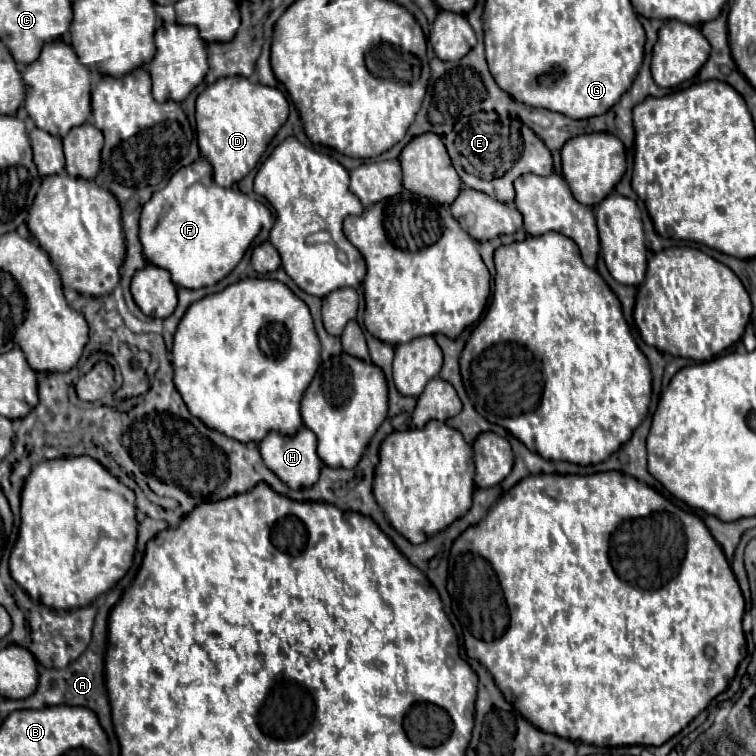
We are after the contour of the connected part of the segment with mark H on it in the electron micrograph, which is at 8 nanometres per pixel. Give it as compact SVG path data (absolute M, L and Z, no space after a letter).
M301 426L293 436L269 432L259 442L259 452L261 452L261 458L265 460L265 466L273 474L277 474L289 488L307 488L307 486L313 486L319 478L321 460L317 456L317 436L313 436L313 432L309 432L309 428L305 426Z

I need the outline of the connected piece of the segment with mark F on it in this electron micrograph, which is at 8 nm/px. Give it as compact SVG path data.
M199 158L177 170L169 184L163 190L157 190L143 206L139 240L147 262L169 270L171 280L177 286L201 288L227 276L243 258L259 230L270 232L274 221L272 212L259 200L235 188L217 186L211 164L205 158Z

